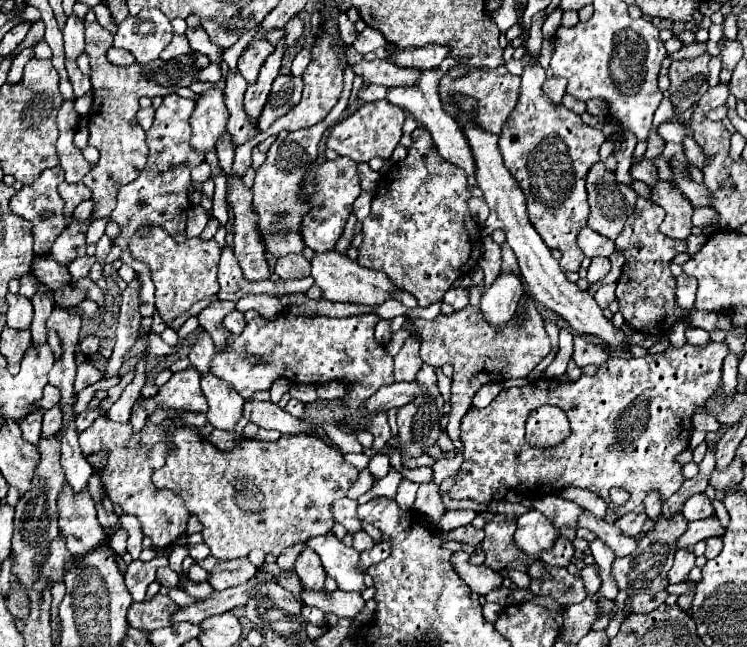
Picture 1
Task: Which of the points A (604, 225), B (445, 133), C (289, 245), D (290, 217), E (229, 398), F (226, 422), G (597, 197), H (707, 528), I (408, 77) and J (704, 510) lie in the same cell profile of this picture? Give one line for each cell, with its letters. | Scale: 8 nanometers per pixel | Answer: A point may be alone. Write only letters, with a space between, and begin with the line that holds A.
A G
B
C D
E F
H
I
J

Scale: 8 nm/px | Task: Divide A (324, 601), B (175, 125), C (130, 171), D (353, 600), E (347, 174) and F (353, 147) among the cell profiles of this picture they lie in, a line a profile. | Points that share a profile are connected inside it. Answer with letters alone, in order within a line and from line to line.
A D
B
C
E
F

